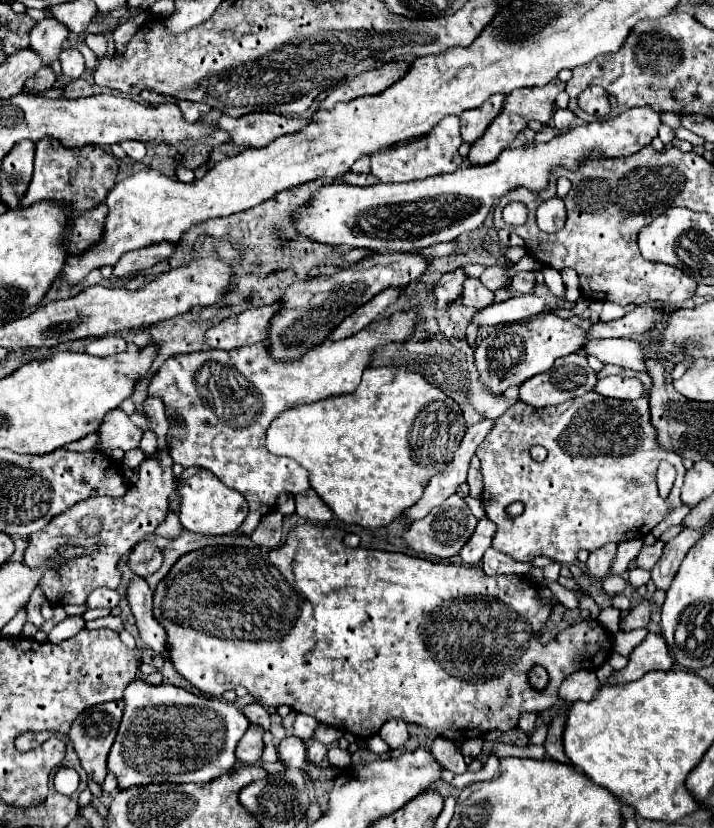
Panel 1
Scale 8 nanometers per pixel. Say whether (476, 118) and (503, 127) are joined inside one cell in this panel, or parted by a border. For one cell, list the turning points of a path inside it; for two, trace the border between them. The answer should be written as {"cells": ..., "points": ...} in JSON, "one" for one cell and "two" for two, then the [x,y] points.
{"cells":"two","points":[[470,146],[477,139],[480,139],[492,125],[492,122],[500,116],[501,111],[504,109],[506,96]]}

